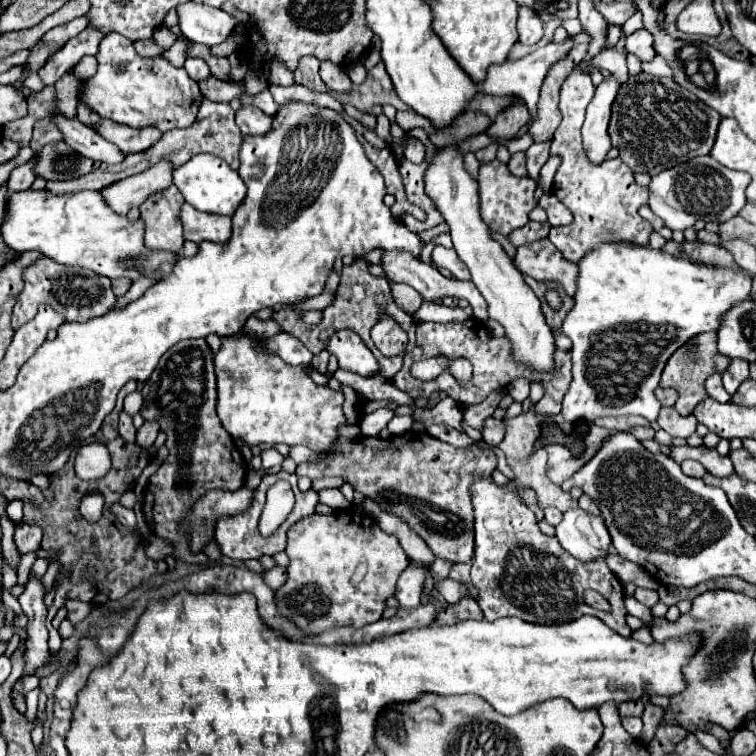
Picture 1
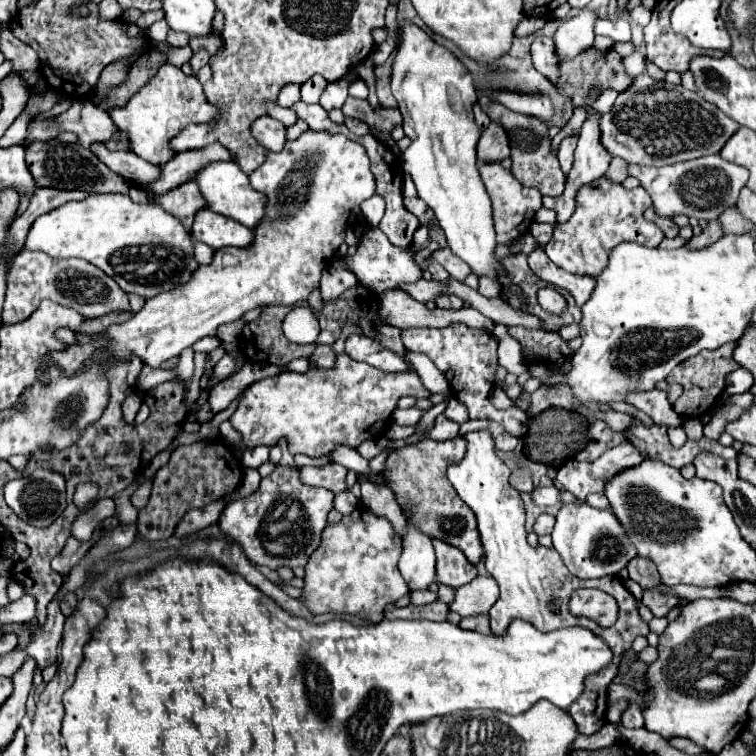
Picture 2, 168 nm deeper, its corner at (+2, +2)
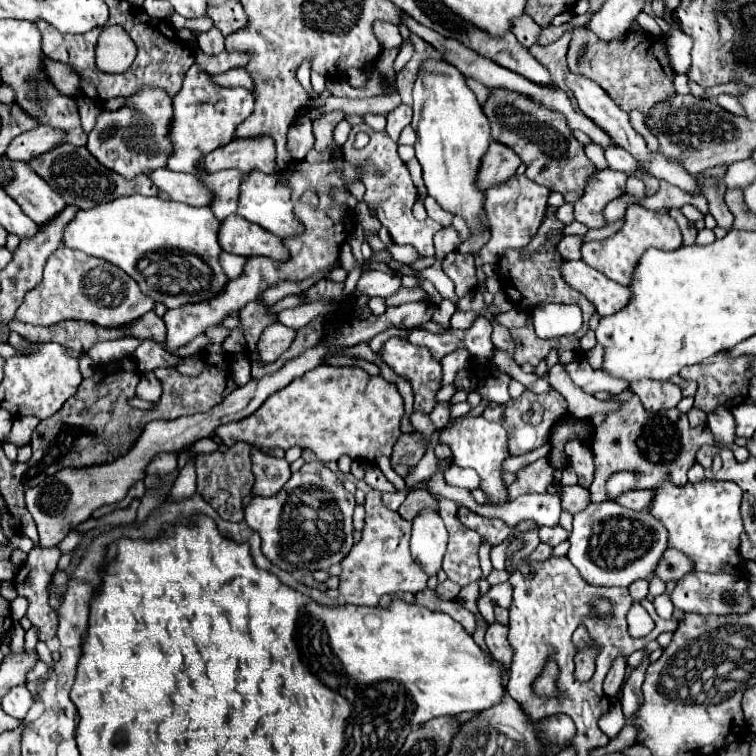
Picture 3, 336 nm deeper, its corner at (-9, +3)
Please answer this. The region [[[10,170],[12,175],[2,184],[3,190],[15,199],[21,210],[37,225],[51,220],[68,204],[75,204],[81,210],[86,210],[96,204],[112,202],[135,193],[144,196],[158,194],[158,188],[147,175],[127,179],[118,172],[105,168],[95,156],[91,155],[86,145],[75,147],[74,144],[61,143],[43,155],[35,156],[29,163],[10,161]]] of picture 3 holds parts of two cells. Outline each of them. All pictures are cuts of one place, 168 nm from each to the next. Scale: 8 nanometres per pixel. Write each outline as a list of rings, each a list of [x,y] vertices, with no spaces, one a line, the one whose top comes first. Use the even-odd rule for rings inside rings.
[[[61,143],[59,146],[44,152],[43,155],[35,156],[29,162],[31,169],[35,170],[55,192],[65,199],[66,205],[75,204],[81,210],[86,210],[96,204],[112,202],[123,196],[131,196],[135,193],[144,196],[155,196],[158,188],[147,175],[138,175],[127,179],[103,164],[91,155],[86,145],[76,146],[74,144]]]
[[[10,161],[10,170],[12,175],[2,184],[3,190],[33,222],[44,224],[63,210],[65,199],[31,169],[29,163]]]

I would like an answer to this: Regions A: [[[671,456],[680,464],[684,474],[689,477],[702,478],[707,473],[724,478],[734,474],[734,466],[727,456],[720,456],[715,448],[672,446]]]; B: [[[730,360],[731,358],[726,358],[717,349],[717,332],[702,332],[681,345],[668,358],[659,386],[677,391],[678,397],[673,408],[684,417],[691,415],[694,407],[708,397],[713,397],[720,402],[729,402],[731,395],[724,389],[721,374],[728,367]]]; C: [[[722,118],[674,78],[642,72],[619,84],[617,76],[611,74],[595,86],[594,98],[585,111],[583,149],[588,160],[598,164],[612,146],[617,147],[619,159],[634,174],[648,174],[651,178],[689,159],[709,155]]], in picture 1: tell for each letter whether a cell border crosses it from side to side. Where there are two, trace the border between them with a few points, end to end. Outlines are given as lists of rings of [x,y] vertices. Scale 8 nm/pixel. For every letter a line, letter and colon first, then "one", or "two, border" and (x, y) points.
A: two, border (680, 464), (685, 459), (695, 459), (707, 471)
B: two, border (720, 374), (714, 372), (703, 382), (703, 388), (708, 396)
C: two, border (620, 84), (611, 103), (607, 126), (607, 135), (612, 145)

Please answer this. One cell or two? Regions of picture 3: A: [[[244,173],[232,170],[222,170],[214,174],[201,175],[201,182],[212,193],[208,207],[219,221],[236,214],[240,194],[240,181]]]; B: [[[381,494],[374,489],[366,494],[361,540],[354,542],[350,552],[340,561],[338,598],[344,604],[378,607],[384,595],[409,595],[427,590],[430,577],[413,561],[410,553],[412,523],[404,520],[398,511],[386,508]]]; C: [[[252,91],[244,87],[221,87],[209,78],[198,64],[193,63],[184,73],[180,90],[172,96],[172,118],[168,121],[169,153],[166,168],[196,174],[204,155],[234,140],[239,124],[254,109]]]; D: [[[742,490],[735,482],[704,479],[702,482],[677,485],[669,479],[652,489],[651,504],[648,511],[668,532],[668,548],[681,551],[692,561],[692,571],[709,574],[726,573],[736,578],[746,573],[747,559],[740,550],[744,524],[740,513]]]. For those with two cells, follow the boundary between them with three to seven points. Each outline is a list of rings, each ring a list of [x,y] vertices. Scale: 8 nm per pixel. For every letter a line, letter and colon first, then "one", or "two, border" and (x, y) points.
A: one
B: one
C: one
D: one

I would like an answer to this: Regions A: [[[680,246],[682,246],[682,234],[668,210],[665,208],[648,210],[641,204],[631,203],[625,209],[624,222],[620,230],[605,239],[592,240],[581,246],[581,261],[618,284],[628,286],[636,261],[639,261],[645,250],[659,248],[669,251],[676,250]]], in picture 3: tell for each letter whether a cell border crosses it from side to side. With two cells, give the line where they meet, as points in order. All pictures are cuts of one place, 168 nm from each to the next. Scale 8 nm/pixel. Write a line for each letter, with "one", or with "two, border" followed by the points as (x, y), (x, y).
A: one

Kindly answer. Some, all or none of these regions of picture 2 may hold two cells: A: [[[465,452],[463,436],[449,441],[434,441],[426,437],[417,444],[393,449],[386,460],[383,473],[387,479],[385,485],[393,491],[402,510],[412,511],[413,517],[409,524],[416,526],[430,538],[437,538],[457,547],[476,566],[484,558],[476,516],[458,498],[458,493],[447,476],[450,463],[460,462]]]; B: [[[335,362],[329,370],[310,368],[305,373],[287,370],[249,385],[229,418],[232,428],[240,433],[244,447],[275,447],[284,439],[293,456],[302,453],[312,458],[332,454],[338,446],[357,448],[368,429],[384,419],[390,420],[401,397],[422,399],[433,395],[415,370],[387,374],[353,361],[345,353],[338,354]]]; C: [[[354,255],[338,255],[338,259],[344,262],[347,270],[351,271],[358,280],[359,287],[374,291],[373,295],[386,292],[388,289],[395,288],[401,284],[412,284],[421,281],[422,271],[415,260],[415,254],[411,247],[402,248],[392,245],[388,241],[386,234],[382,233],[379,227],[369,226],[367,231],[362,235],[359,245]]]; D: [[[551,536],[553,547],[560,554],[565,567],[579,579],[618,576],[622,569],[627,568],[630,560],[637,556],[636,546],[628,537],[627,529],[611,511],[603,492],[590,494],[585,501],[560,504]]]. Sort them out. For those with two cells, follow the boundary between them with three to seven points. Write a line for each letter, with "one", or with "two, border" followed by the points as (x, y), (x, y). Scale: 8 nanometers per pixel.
A: one
B: one
C: one
D: two, border (585, 501), (596, 508), (609, 508)

